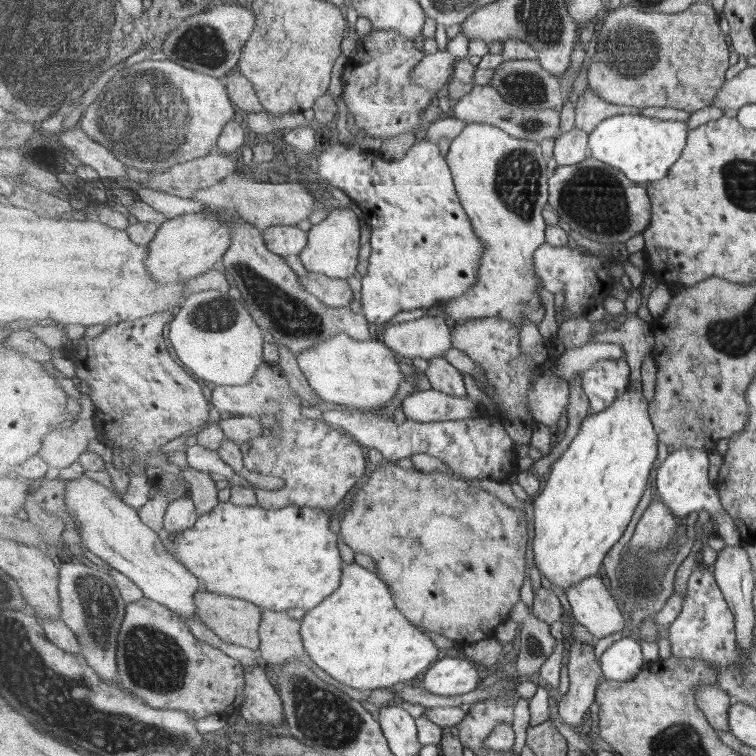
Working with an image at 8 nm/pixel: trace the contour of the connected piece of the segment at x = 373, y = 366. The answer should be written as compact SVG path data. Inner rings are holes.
M339 333L335 335L335 337L329 337L329 339L325 339L325 341L321 341L317 343L317 345L299 353L299 355L295 356L298 366L302 371L305 379L309 386L313 389L313 391L318 395L320 400L328 401L332 406L338 407L355 407L356 409L363 410L373 410L384 408L389 405L390 400L393 400L395 394L397 394L397 390L399 390L399 384L403 379L408 380L408 378L403 377L404 374L401 372L401 368L399 368L399 364L397 364L397 360L395 360L395 356L393 356L394 350L389 348L385 342L378 342L372 340L361 341L357 338L353 338L349 333Z

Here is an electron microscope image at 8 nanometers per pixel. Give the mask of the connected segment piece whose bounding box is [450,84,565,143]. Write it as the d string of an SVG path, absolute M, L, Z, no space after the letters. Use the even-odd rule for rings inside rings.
M490 84L474 85L470 93L467 93L458 100L452 102L450 114L464 120L467 123L490 124L505 130L520 139L529 139L535 142L541 142L545 138L553 138L557 140L563 133L559 130L559 112L553 108L539 110L539 107L526 108L515 106L511 102L507 102L497 88L493 88Z

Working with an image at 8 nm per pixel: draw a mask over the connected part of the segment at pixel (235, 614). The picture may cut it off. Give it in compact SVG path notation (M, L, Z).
M209 590L195 593L195 606L197 606L197 614L204 627L209 628L223 641L259 651L259 645L261 645L259 629L264 610L261 606Z

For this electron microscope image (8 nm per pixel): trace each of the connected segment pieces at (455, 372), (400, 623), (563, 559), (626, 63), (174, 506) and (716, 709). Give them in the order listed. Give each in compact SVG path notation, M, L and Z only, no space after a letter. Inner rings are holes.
M439 356L433 358L426 372L428 378L431 380L432 389L459 398L467 397L463 374L461 374L461 371L455 368L445 357Z
M361 562L344 564L339 588L302 617L301 636L307 654L317 667L337 682L364 693L377 688L392 688L405 680L419 681L423 672L427 673L439 658L437 644L409 622L409 618L397 608L389 586L376 573L363 568Z
M629 388L625 395L622 395L616 403L609 406L608 409L599 413L593 413L581 425L580 430L572 440L567 450L562 454L560 458L551 464L549 469L550 473L548 479L545 482L545 486L539 494L533 499L533 513L534 513L534 537L532 540L532 551L534 555L533 563L536 568L543 574L543 578L547 578L552 587L564 593L568 588L571 588L573 584L585 580L591 576L598 575L601 566L603 566L603 560L607 556L607 552L619 542L619 538L625 534L625 530L629 528L633 516L635 516L635 510L639 508L639 502L645 494L645 488L647 488L647 480L649 480L649 472L651 472L651 466L658 464L657 461L657 432L651 424L651 418L649 418L649 401L644 398L644 392L640 394L634 392Z
M701 1L693 3L689 9L679 13L655 13L645 12L630 8L628 5L620 4L616 9L611 10L602 25L600 36L597 39L597 49L592 58L592 63L588 69L588 82L591 89L600 95L601 98L606 99L615 105L631 104L634 107L647 107L647 106L668 106L676 107L687 111L701 110L704 106L713 106L713 99L717 97L719 89L725 83L725 72L729 70L729 48L727 48L727 36L721 32L719 28L719 15L717 10L713 8L711 1Z
M191 496L179 498L179 500L173 501L167 509L164 534L179 536L179 534L195 527L198 518L195 500Z
M701 684L697 688L697 704L716 731L729 731L729 708L733 698L717 684Z

